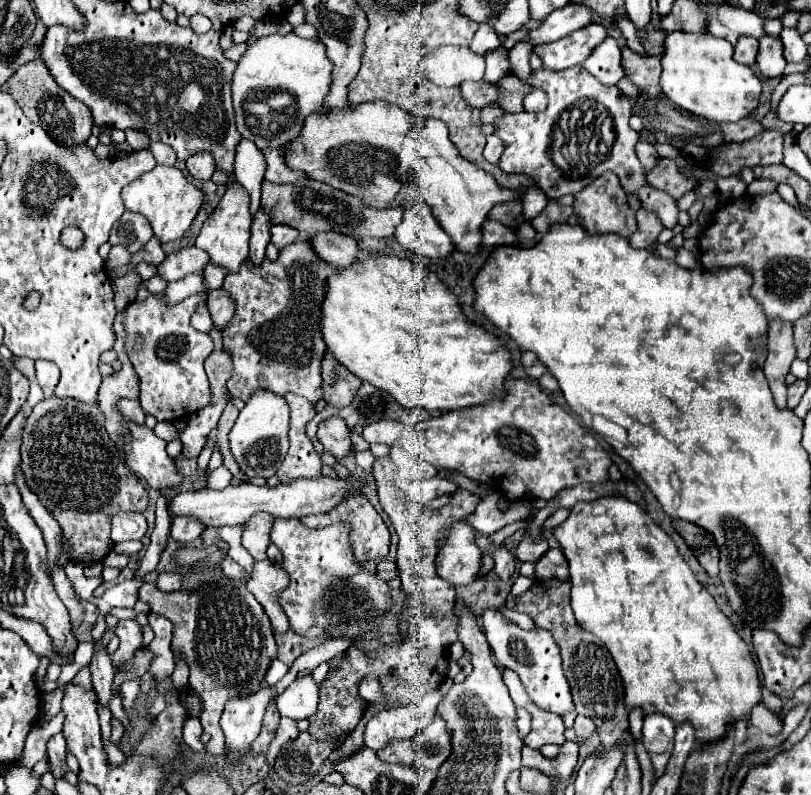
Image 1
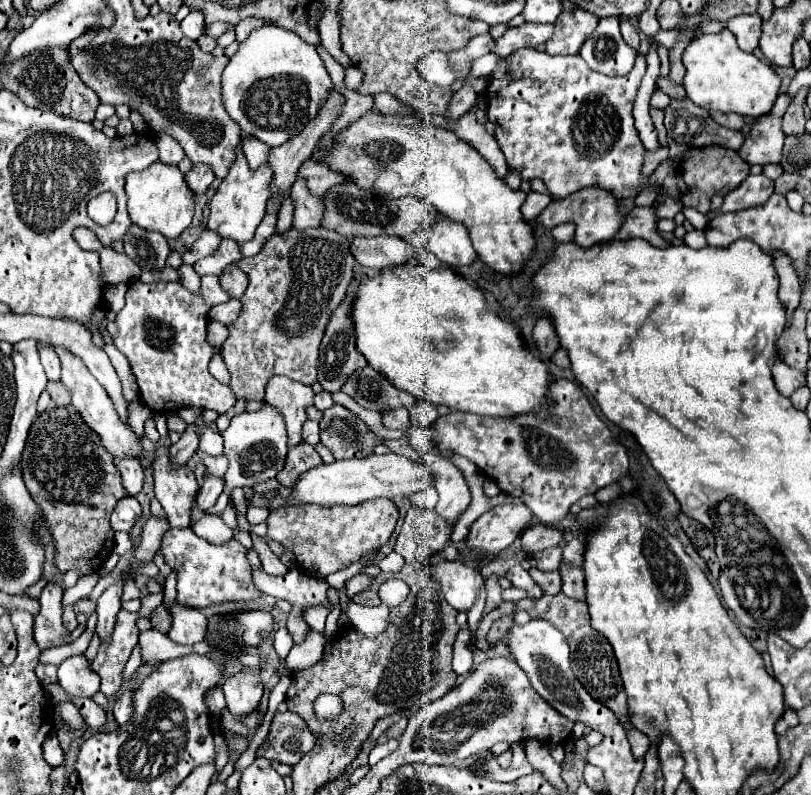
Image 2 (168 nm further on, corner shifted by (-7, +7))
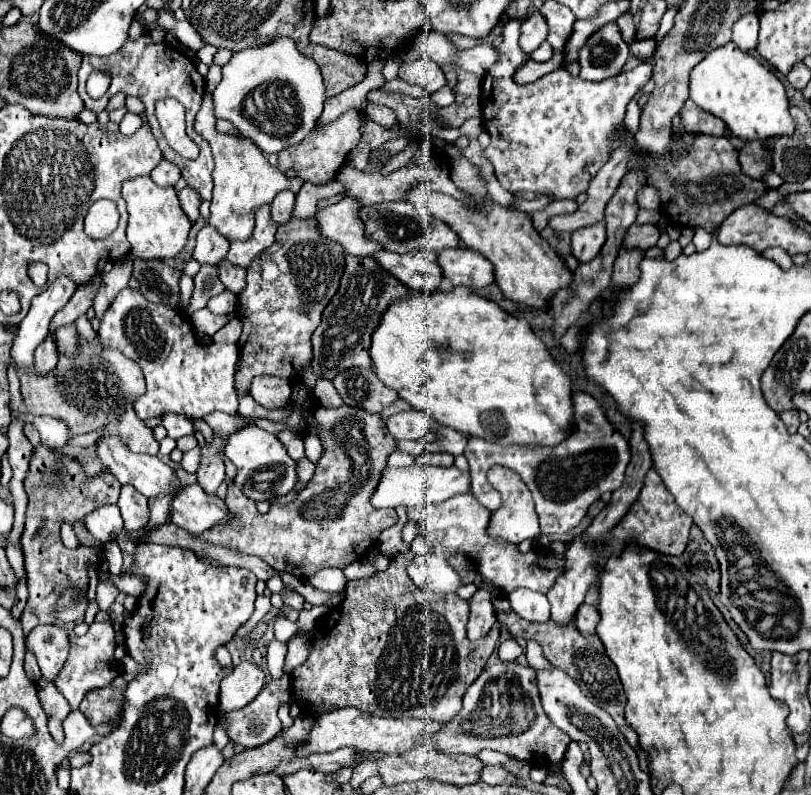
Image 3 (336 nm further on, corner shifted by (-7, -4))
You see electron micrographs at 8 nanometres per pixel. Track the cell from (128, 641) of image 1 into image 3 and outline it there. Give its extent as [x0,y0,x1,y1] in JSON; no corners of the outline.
[55,621,121,711]

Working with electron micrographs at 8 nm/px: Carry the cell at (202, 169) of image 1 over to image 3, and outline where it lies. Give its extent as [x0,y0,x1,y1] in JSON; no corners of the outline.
[179,187,201,223]

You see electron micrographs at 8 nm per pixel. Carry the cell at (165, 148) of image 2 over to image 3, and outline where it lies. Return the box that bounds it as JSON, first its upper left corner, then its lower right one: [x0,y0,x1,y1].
[151,159,181,185]

